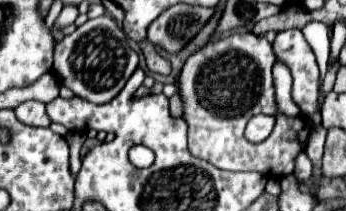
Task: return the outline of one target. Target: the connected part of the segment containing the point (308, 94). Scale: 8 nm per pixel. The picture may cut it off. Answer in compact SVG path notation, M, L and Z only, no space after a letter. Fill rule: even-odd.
M301 30L279 32L273 42L273 52L277 62L285 64L293 76L291 98L301 108L305 116L317 110L317 90L319 90L319 66L315 54Z

